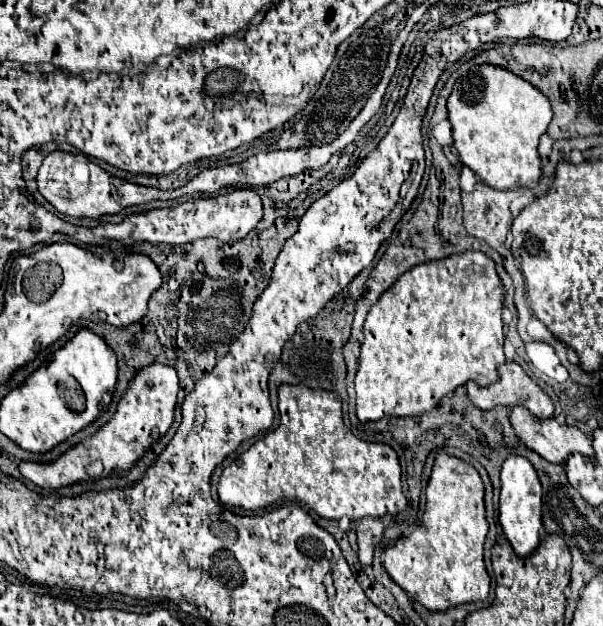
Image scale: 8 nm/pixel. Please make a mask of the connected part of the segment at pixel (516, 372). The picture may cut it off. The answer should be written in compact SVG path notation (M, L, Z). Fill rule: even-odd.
M506 362L498 368L498 380L488 386L480 386L472 380L466 382L468 398L474 406L490 410L494 406L526 406L536 418L550 418L554 404L542 388L528 378L528 374L516 362Z

